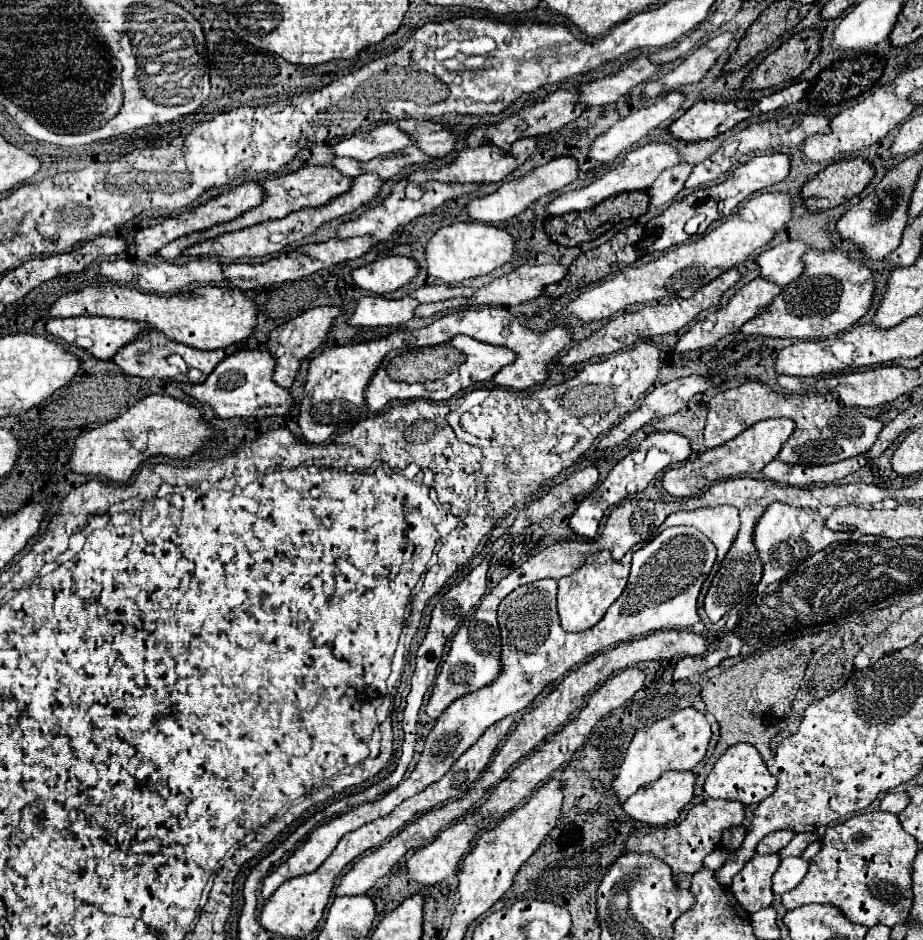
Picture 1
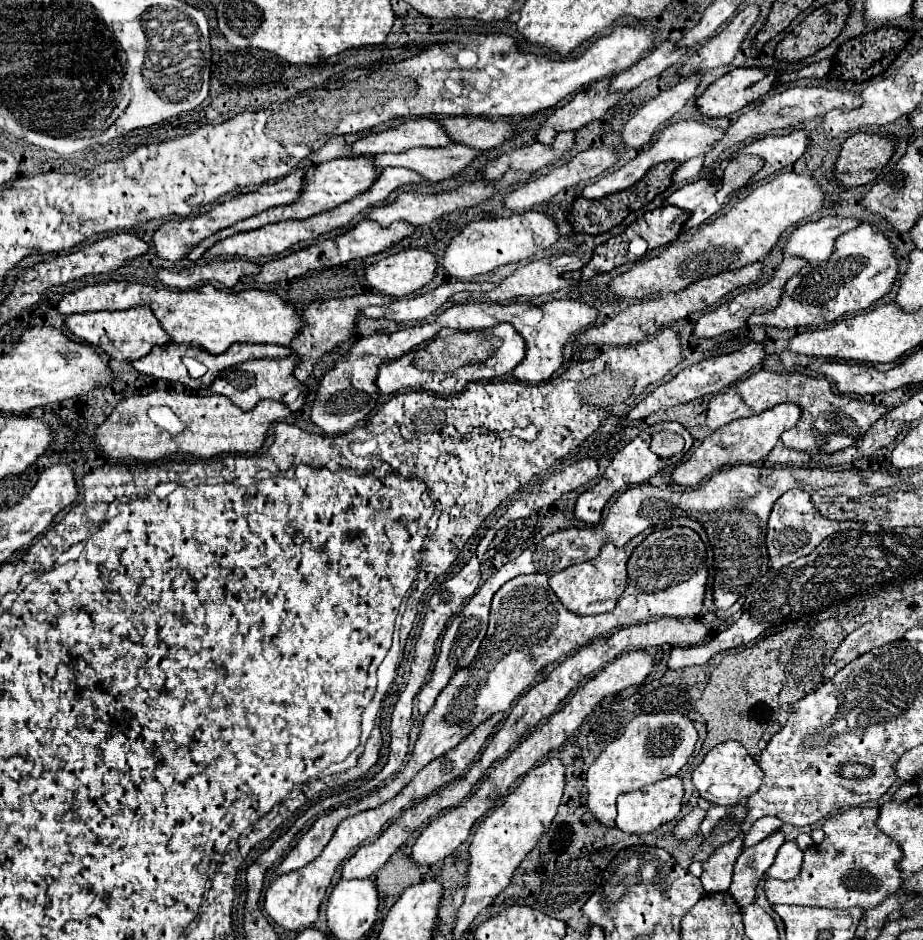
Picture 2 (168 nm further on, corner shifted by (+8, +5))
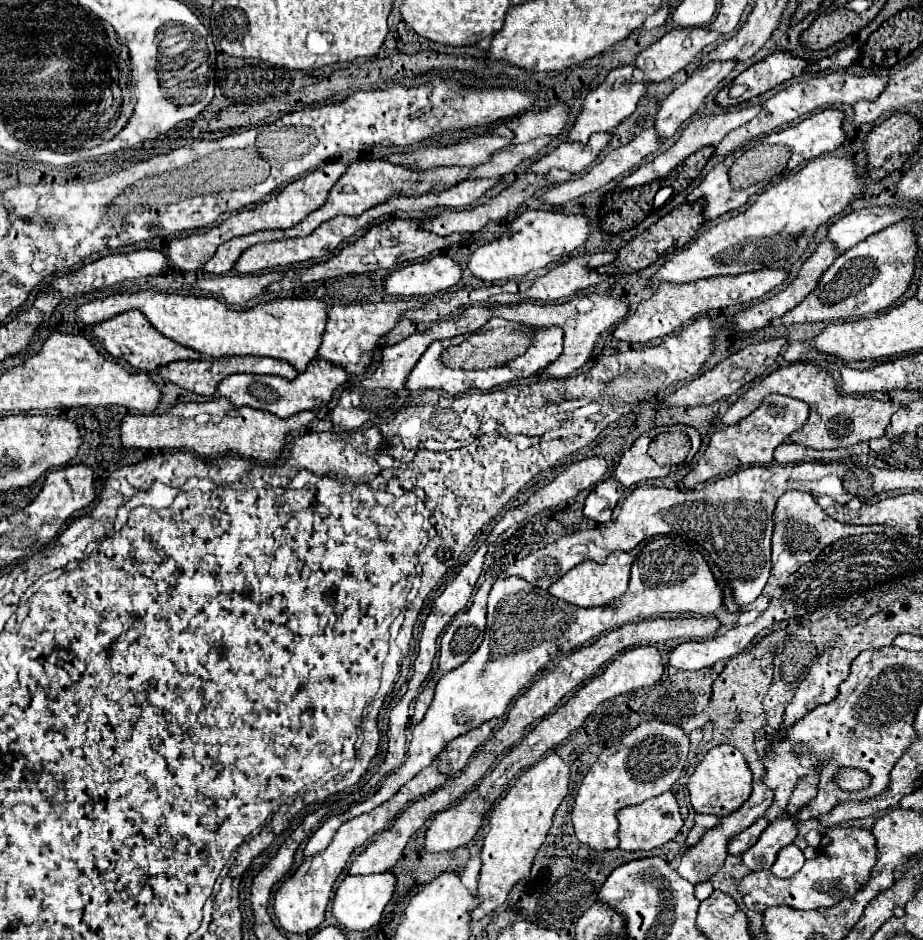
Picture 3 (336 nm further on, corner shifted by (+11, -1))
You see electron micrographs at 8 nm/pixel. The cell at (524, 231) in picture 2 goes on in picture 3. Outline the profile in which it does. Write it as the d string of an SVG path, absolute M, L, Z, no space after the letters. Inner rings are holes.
M526 211L511 223L512 235L492 241L470 255L468 269L484 281L502 281L512 277L524 277L530 271L542 269L558 259L566 257L574 249L582 247L590 235L586 215L570 215L560 211Z

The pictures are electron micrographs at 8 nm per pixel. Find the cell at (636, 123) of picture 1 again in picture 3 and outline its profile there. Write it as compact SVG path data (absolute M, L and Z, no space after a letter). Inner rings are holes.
M710 61L704 67L698 67L692 77L674 89L662 103L656 115L656 129L664 139L674 137L686 119L690 119L698 107L704 103L708 93L730 75L738 61Z

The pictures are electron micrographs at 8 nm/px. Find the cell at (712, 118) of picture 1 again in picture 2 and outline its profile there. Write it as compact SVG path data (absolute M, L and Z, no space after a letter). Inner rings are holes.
M733 69L713 81L705 93L695 99L697 111L709 119L727 117L767 95L775 81L777 71Z

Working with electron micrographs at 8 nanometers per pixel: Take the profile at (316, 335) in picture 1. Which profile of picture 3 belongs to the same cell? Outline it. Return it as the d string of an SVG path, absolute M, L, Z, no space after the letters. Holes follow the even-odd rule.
M418 299L410 301L390 301L390 303L356 303L356 305L338 305L330 309L326 323L326 333L318 351L320 359L342 365L350 375L364 375L372 363L374 349L380 345L380 339L404 317L408 309L418 309L424 303Z

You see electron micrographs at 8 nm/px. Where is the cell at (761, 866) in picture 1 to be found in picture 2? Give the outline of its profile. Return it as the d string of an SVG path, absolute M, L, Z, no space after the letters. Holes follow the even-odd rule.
M781 831L765 837L755 847L745 847L739 855L735 869L733 869L733 881L729 887L729 893L737 901L739 907L745 907L755 901L755 889L759 881L765 877L767 869L773 865L775 855L779 847L785 843L785 835Z

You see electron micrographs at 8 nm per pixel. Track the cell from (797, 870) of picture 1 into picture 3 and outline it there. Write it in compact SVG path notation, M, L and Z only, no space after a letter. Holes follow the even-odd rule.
M792 843L792 845L786 845L780 853L778 853L778 859L776 863L772 865L772 873L776 877L792 877L794 873L798 873L804 865L804 853Z

